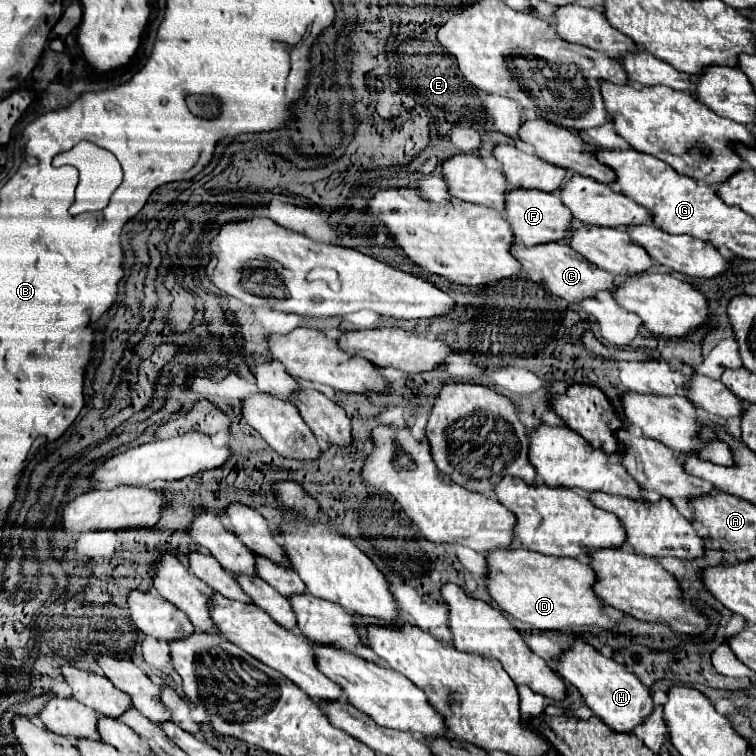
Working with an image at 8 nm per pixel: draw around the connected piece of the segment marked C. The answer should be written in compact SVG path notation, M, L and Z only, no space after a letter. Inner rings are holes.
M557 244L557 246L513 246L513 256L521 262L521 266L527 270L527 272L537 272L545 284L549 286L549 290L567 300L567 302L583 302L587 298L595 298L597 292L605 290L613 290L617 286L615 282L615 276L593 266L591 262L587 262L579 252L575 252L571 246L565 246L565 244Z

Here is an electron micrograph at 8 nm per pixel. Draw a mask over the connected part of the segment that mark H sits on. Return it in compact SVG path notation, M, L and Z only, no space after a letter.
M575 640L569 650L565 650L555 662L557 672L571 684L579 688L583 694L585 704L593 710L595 716L599 716L609 728L617 732L633 732L635 726L643 724L645 718L649 718L655 710L651 692L641 680L629 672L623 664L605 658L599 650L589 646L585 640Z

